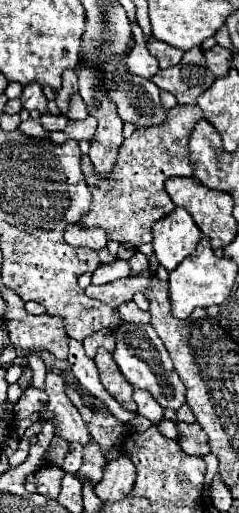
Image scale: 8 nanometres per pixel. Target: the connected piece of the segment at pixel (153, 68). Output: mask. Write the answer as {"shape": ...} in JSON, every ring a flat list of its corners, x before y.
{"shape":[[138,25,132,27,132,33,136,37,136,47,126,57,126,71,130,75,150,79,158,71,158,59,148,53,148,49,146,49,146,45,142,41,142,29]]}

